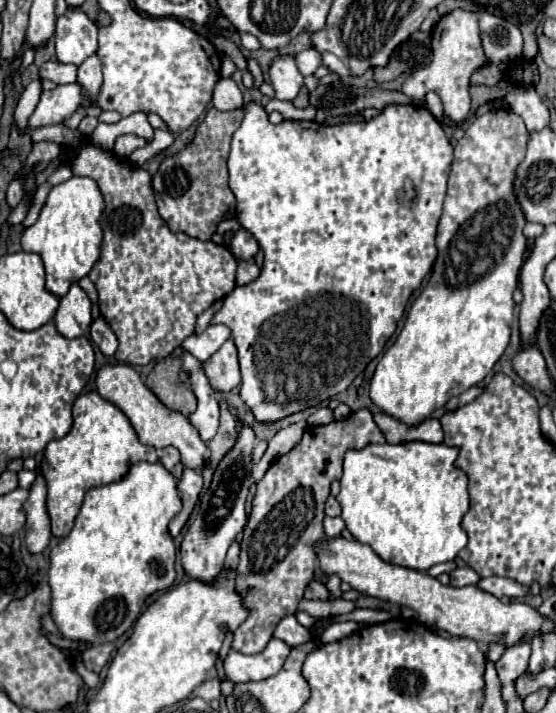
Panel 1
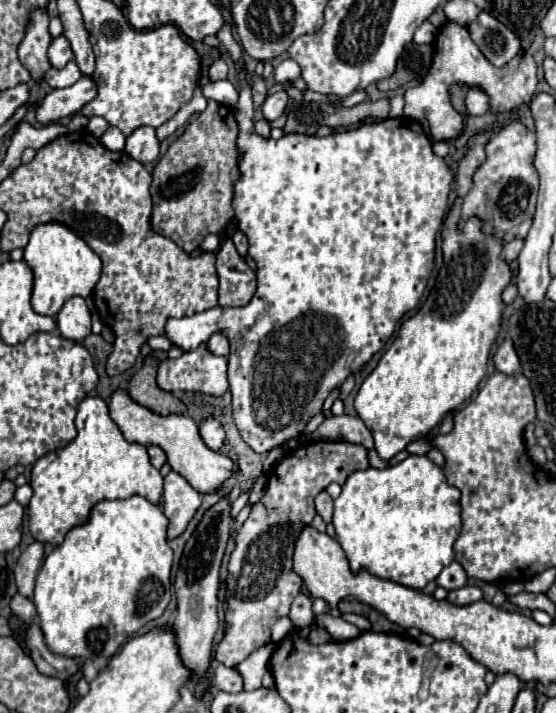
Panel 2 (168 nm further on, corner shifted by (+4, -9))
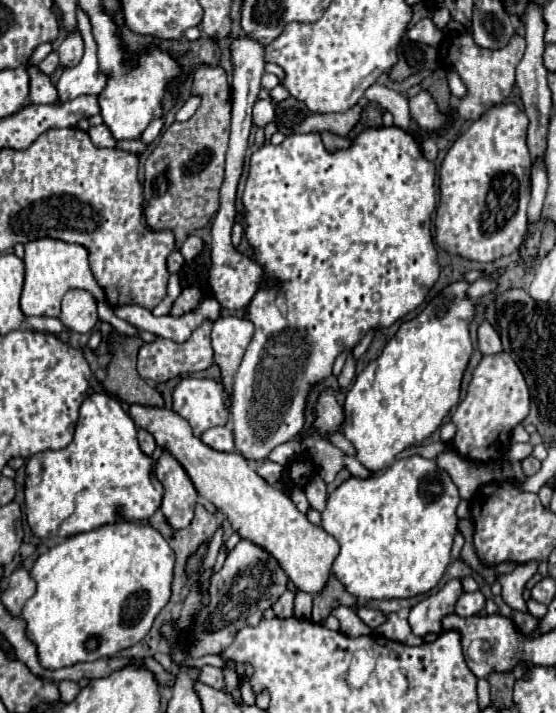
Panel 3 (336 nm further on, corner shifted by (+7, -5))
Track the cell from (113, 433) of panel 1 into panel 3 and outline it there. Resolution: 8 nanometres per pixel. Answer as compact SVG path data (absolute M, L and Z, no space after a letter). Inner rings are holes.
M91 394L83 400L75 436L63 450L45 450L27 460L25 480L25 514L35 536L39 538L67 538L79 532L93 530L117 518L147 520L161 506L163 486L151 470L151 458L145 456L137 442L137 428L117 398L109 394Z

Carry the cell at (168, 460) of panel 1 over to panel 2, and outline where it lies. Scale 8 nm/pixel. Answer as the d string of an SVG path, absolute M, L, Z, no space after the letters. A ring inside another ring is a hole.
M148 446L148 456L150 456L150 462L154 468L160 468L166 462L166 454L158 446Z

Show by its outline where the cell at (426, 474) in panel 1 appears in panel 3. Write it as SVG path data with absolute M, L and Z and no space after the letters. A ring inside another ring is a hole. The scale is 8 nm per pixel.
M409 456L393 462L389 468L371 478L351 476L329 494L327 508L321 512L323 530L329 532L341 546L341 552L333 562L333 574L345 584L347 592L357 598L411 598L415 594L429 592L437 586L451 562L459 502L457 486L449 474L439 470L433 460L421 456Z

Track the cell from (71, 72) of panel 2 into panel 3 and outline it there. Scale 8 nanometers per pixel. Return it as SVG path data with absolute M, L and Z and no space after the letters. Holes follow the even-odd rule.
M79 32L67 34L63 44L59 46L59 66L61 68L71 68L77 66L83 58L83 38Z

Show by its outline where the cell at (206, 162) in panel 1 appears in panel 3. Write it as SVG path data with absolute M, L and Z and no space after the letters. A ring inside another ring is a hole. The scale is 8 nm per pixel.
M199 66L195 70L195 76L193 76L193 88L191 88L193 94L199 94L201 96L201 106L197 108L197 112L187 120L187 122L173 122L165 134L161 136L159 144L153 148L153 152L149 154L147 162L145 162L145 220L149 224L151 230L171 230L175 234L175 248L181 250L185 238L189 234L193 234L195 230L199 228L205 228L211 218L217 214L219 210L219 204L221 204L221 198L219 198L219 190L221 190L221 184L225 180L225 156L227 156L227 148L229 148L229 134L231 134L231 94L229 94L229 84L227 84L227 76L225 76L225 70L221 66Z

